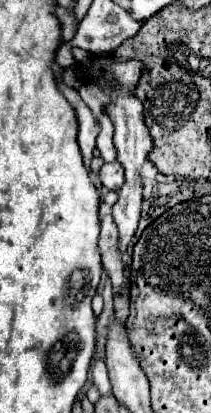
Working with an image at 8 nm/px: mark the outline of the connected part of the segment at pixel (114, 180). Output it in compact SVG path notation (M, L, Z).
M120 162L104 164L100 168L98 176L100 176L100 182L104 184L104 188L108 188L108 190L118 190L124 184L124 168Z

